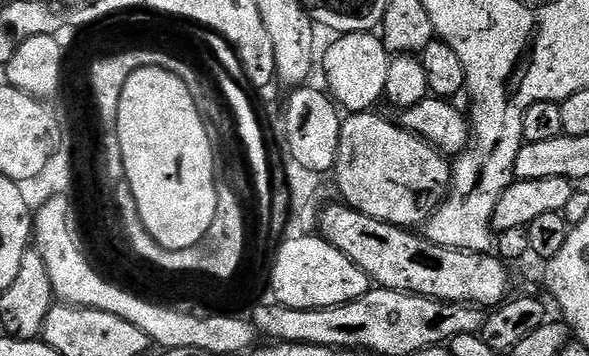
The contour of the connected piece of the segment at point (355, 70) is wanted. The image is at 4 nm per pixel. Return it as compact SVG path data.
M352 33L344 34L333 40L323 57L323 69L327 83L325 83L330 96L345 110L348 114L370 112L376 105L377 101L384 98L387 83L387 67L391 60L391 55L386 51L380 36L370 33Z

